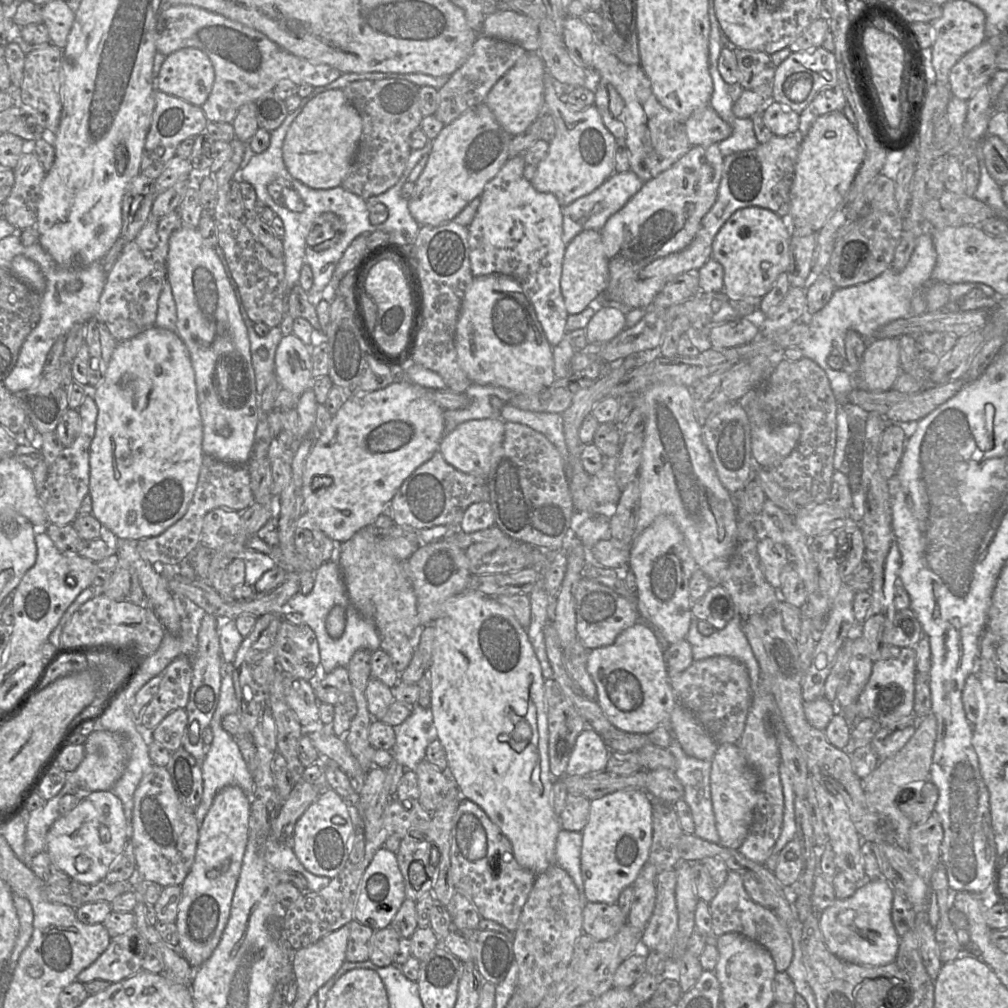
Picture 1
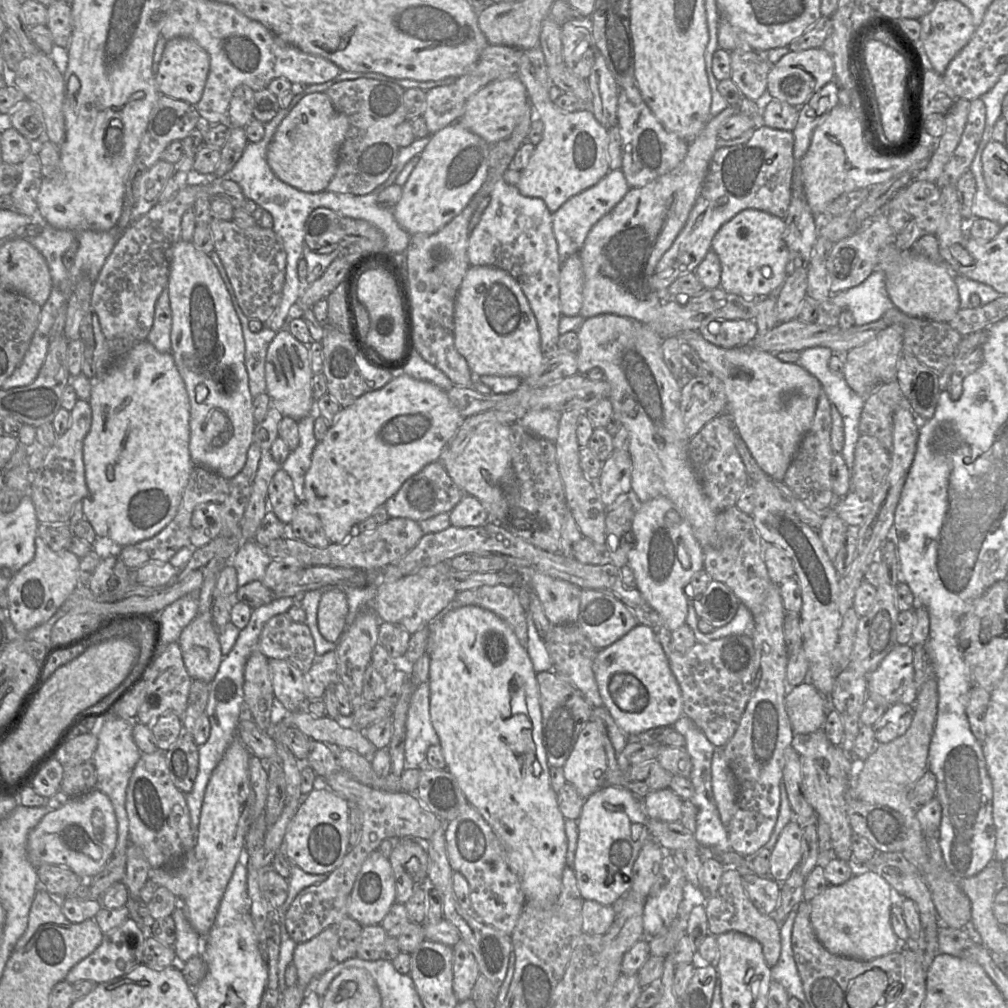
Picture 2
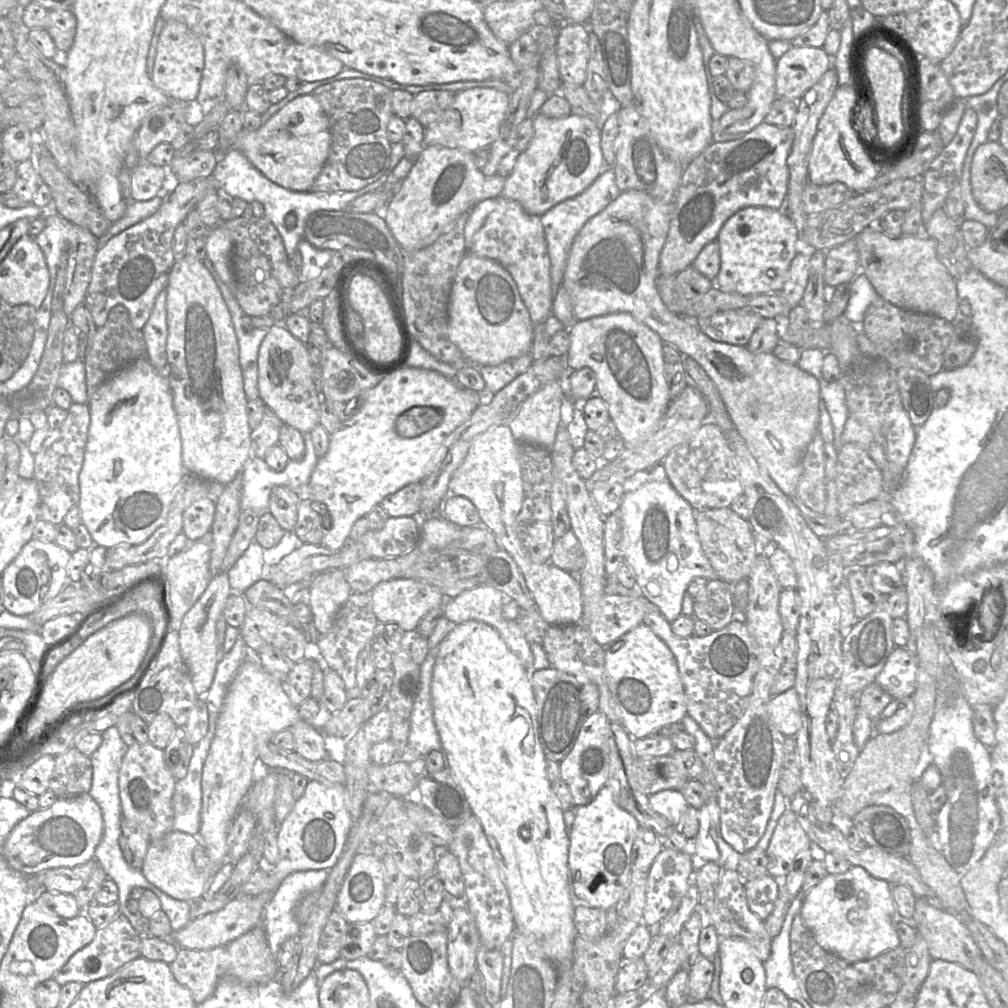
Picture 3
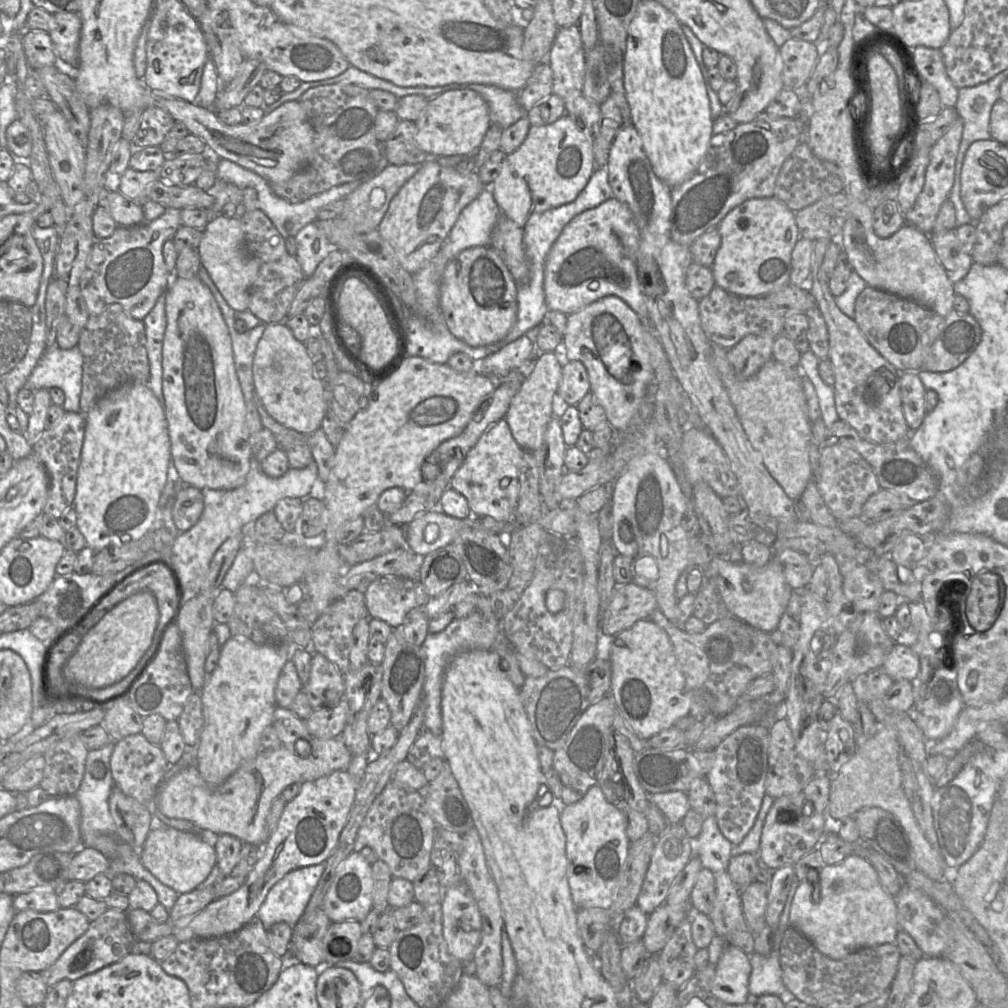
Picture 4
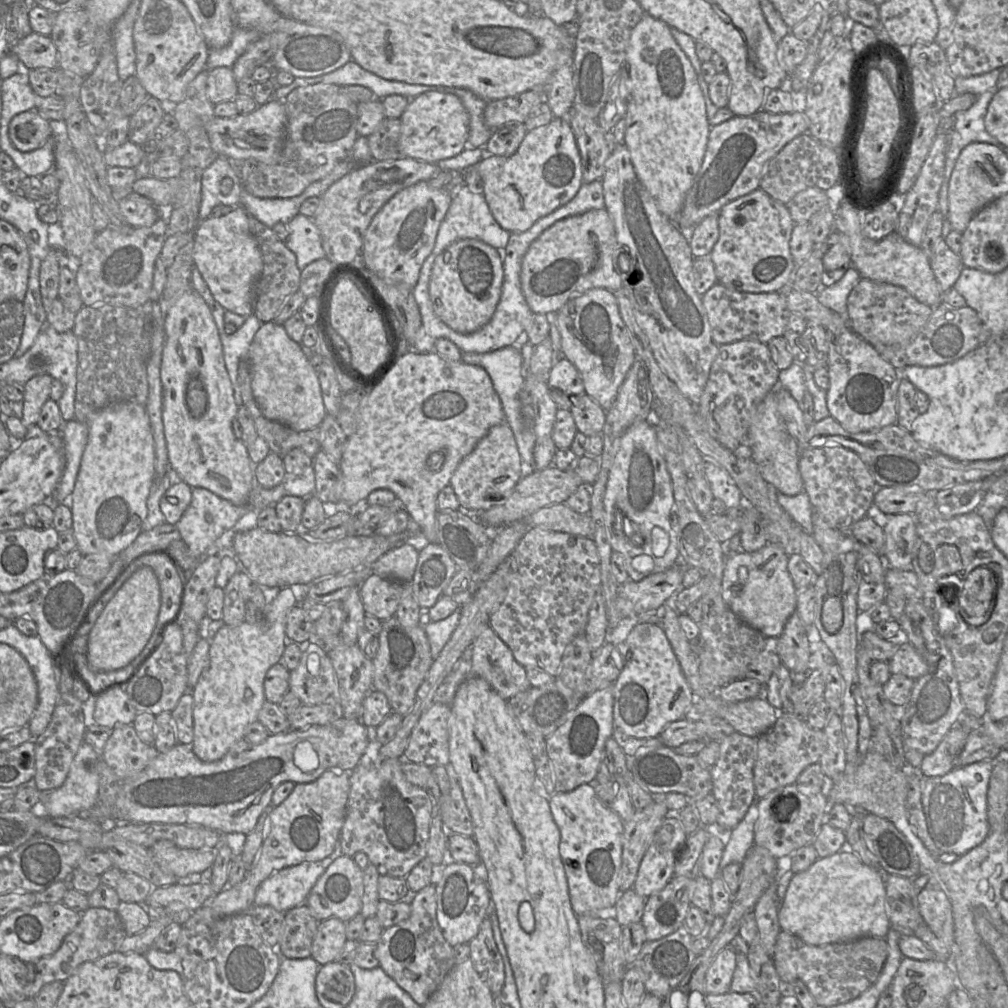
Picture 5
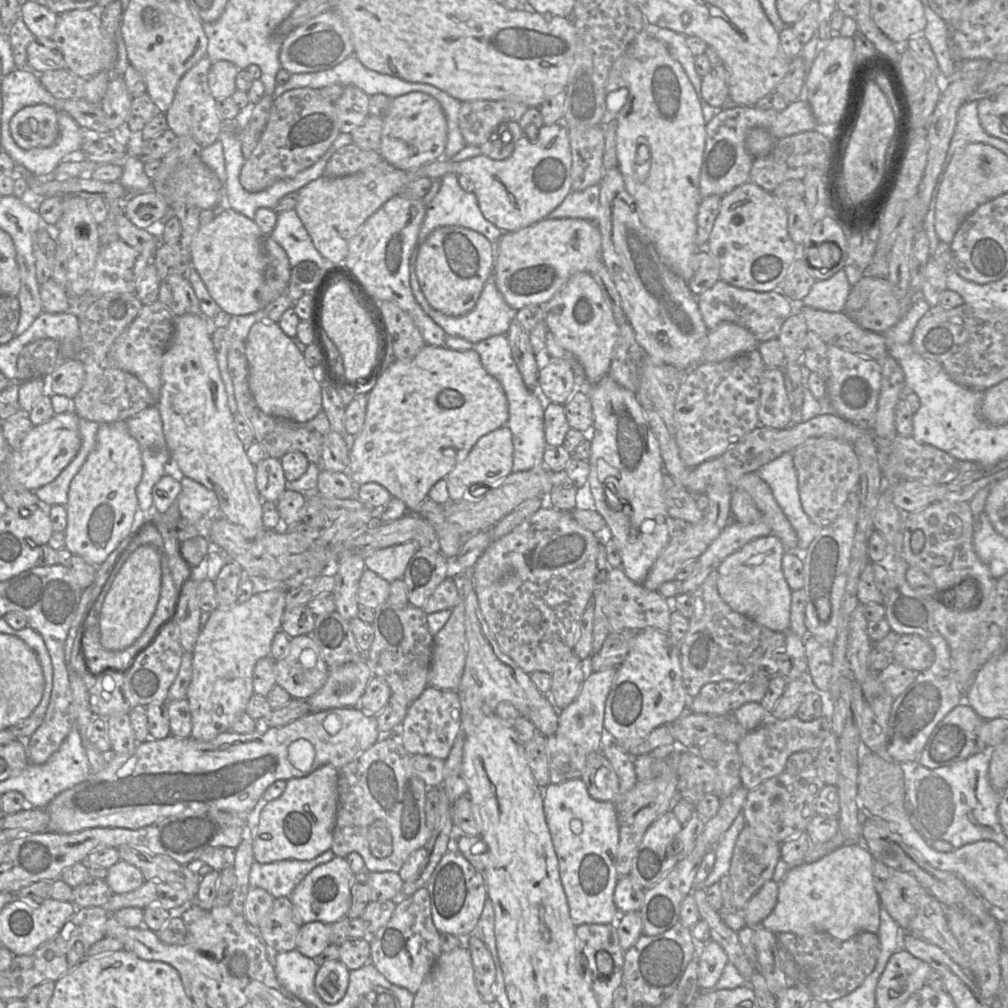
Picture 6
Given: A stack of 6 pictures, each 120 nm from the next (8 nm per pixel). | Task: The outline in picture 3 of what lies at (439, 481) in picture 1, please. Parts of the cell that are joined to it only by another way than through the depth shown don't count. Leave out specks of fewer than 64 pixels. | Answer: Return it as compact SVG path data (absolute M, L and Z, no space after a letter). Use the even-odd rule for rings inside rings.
M421 482L406 485L386 496L380 505L391 517L419 517L420 520L421 488Z

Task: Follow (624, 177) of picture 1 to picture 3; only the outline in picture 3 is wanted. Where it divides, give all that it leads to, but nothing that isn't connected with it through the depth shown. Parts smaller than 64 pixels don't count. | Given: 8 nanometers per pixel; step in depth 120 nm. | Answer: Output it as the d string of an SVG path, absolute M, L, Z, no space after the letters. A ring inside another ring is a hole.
M612 167L601 173L581 194L557 204L540 217L550 257L553 299L558 292L558 288L562 285L563 274L575 237L589 219L604 210L620 193Z

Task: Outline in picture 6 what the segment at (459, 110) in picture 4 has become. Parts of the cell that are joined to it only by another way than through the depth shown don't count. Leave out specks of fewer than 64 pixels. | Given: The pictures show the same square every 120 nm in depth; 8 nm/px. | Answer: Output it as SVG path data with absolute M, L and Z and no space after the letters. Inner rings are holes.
M411 92L392 98L386 116L378 153L391 166L401 170L417 169L444 157L448 126L440 103L424 92Z

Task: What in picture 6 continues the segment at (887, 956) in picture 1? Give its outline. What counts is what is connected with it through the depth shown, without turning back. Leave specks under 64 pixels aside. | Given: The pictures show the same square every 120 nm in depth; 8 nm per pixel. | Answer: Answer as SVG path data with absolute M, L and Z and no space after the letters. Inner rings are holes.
M845 843L831 853L812 863L791 867L778 884L778 899L771 914L762 926L774 934L790 932L799 936L818 932L828 933L837 940L845 941L861 932L877 934L880 925L881 903L873 881L874 858L859 843Z

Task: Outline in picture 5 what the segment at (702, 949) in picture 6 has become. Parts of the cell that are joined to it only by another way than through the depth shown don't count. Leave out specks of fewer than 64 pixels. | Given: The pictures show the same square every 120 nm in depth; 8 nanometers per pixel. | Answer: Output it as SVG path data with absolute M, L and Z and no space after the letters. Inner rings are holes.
M724 948L712 962L705 975L707 994L725 994L730 990L736 967L737 952L733 948Z

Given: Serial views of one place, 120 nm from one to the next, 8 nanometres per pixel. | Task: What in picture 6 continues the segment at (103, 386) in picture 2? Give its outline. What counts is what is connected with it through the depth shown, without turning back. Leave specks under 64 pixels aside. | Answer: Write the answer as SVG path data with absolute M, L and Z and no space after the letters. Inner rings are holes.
M126 421L99 423L96 444L71 481L66 504L65 548L95 567L99 567L117 546L131 535L138 500L136 488L141 481L143 460L139 443L131 436Z

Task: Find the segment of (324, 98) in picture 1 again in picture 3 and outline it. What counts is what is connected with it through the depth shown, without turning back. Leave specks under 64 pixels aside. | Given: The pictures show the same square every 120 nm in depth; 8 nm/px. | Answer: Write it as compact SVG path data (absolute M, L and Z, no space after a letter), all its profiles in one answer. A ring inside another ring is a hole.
M312 94L299 96L255 131L243 130L232 149L241 151L270 181L297 192L310 191L329 155L330 123Z

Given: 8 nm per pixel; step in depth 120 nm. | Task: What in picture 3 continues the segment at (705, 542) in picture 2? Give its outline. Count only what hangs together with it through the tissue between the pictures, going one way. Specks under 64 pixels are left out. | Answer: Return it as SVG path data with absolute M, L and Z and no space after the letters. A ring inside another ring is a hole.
M614 313L587 320L575 321L568 329L570 348L564 357L569 370L591 368L596 374L596 394L607 404L610 419L617 427L626 445L649 436L671 403L669 386L665 377L664 342L648 326L638 322L628 313Z

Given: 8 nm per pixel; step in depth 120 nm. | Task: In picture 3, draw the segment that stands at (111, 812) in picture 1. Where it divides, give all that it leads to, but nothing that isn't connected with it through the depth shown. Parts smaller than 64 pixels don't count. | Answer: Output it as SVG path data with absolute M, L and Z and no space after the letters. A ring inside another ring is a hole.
M89 794L58 799L49 808L31 812L12 829L3 855L13 870L25 876L36 876L54 868L72 868L94 858L103 829L101 808Z

